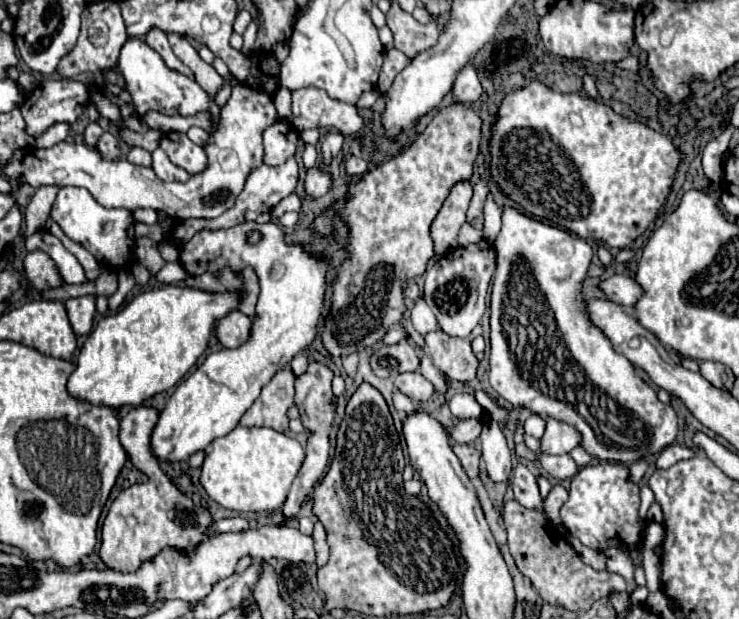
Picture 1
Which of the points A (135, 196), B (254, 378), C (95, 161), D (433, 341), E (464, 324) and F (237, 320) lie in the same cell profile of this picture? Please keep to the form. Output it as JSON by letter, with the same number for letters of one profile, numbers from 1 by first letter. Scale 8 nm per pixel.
{"A":1,"B":2,"C":1,"D":3,"E":4,"F":5}

